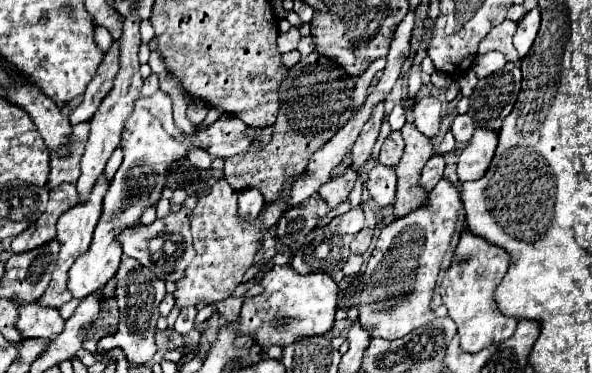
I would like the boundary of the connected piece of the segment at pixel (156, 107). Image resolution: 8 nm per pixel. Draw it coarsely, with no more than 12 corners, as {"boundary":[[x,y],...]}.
{"boundary":[[163,91],[135,101],[125,159],[87,253],[69,269],[75,299],[117,271],[115,235],[157,203],[169,165],[187,157]]}

